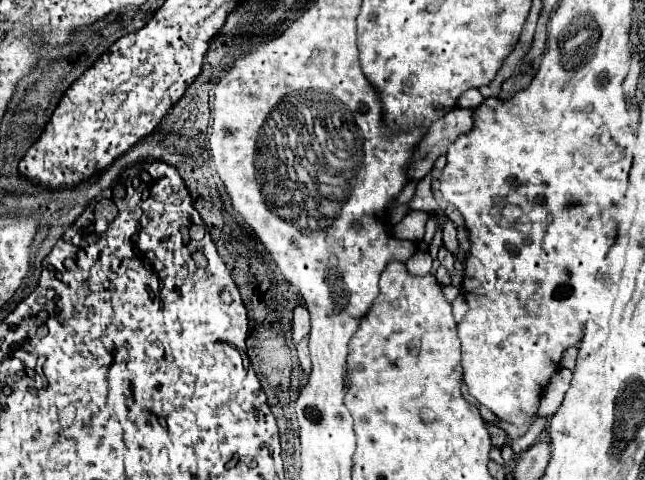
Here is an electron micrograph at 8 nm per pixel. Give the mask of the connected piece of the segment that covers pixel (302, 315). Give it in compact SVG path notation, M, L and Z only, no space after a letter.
M301 304L295 308L295 316L291 320L291 344L297 346L307 334L309 334L309 312Z

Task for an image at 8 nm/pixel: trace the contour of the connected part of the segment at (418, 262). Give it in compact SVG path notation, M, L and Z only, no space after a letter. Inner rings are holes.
M419 250L409 262L405 262L407 272L409 272L411 276L427 276L427 274L431 272L431 264L433 264L431 256L425 254L425 252L421 252L421 250Z

